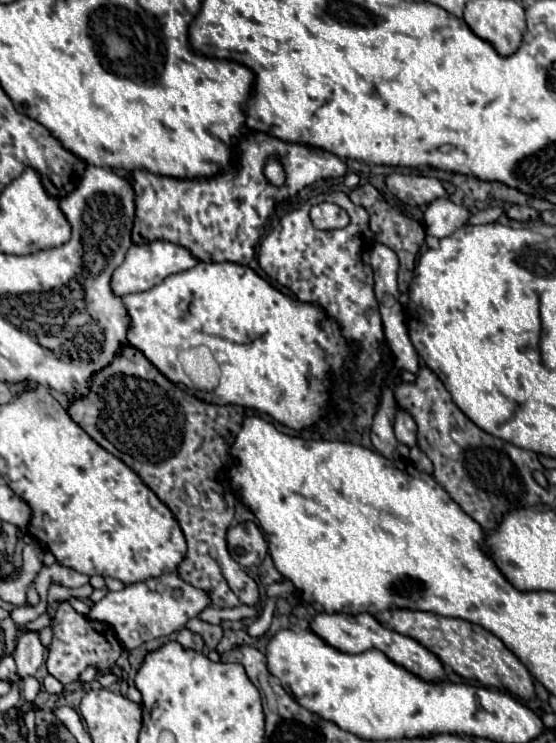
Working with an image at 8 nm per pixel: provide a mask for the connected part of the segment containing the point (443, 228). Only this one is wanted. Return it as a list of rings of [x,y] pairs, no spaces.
[[[443,197],[429,205],[429,209],[425,211],[423,223],[425,223],[427,235],[443,239],[451,235],[455,229],[463,227],[467,219],[469,219],[469,211],[463,205],[455,205],[449,197]]]

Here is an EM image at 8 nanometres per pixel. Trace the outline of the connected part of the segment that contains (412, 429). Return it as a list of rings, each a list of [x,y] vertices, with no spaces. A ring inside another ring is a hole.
[[[399,407],[397,409],[397,415],[395,415],[395,435],[401,443],[413,447],[417,445],[417,425],[415,425],[415,419],[403,409]]]

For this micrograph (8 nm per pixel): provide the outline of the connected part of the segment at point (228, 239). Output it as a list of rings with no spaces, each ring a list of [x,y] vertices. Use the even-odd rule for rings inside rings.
[[[249,131],[237,147],[239,167],[211,179],[173,179],[153,175],[149,171],[133,171],[135,191],[135,219],[131,233],[134,244],[169,241],[191,251],[203,263],[231,261],[247,265],[257,251],[257,243],[265,231],[265,223],[273,207],[303,187],[347,173],[345,161],[325,149],[287,143],[273,135]],[[271,153],[281,157],[287,173],[283,187],[273,187],[263,175],[263,165]]]

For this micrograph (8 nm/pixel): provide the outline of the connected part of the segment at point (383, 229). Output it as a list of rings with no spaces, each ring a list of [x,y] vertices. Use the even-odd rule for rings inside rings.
[[[361,185],[361,187],[355,187],[353,191],[349,191],[349,197],[355,205],[361,205],[367,209],[367,213],[371,215],[371,231],[375,233],[375,239],[383,245],[387,245],[389,249],[393,249],[401,261],[401,267],[399,267],[399,291],[405,293],[411,285],[411,279],[413,279],[413,269],[415,269],[415,263],[417,263],[417,255],[423,247],[423,241],[425,241],[425,229],[419,221],[413,221],[409,217],[405,217],[403,213],[399,213],[397,209],[393,209],[385,199],[383,195],[373,187],[373,185]]]

